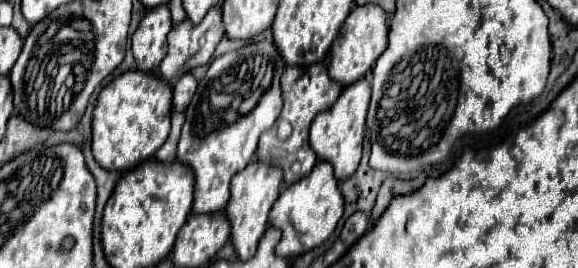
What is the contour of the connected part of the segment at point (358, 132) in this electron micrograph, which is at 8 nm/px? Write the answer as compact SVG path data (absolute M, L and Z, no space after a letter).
M360 78L358 82L346 86L338 102L332 108L318 114L310 126L309 144L320 160L326 160L334 166L336 180L350 178L360 164L368 102L370 102L370 80Z

